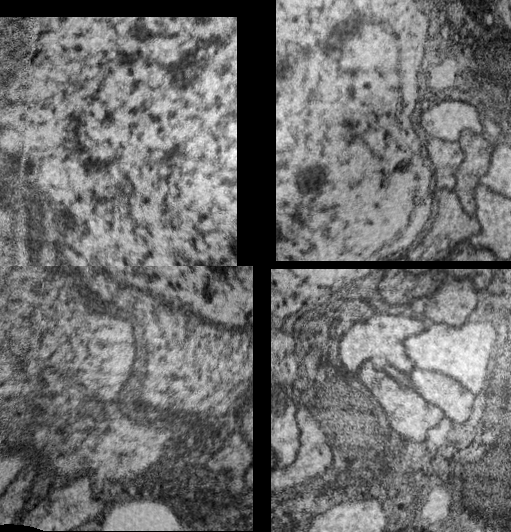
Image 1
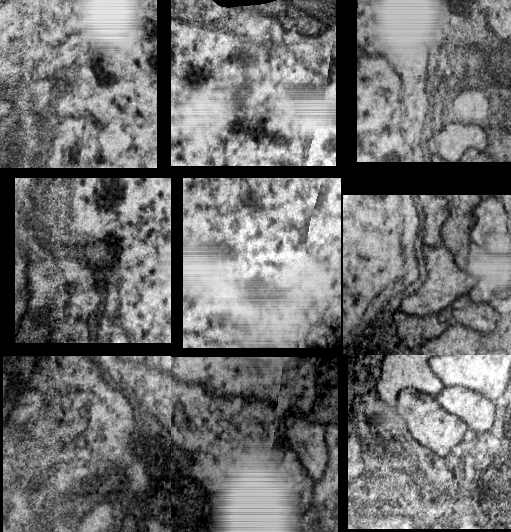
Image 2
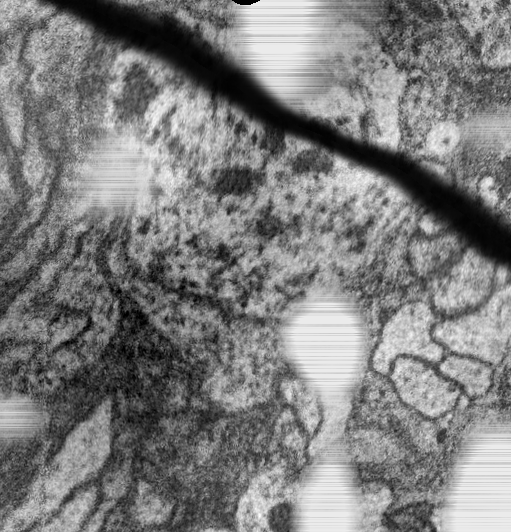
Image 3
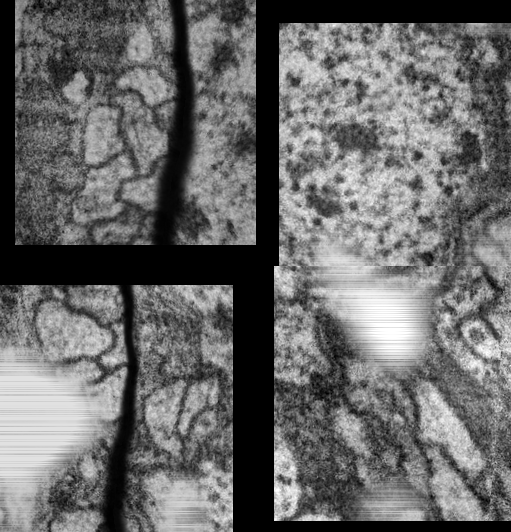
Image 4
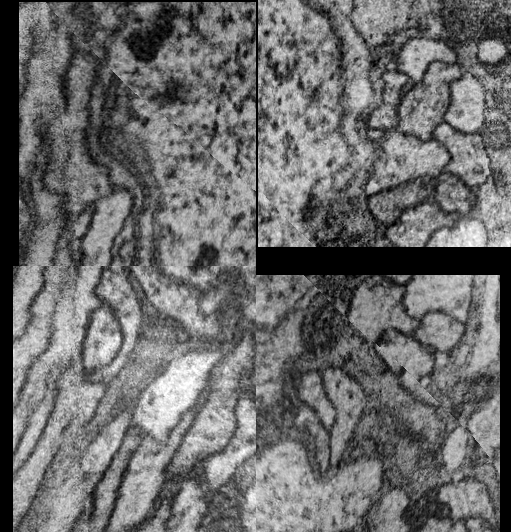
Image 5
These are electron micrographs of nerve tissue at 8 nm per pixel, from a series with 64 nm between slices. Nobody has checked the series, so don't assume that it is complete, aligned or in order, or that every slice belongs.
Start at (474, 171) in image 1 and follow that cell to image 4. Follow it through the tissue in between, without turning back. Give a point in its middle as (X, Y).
(146, 141)

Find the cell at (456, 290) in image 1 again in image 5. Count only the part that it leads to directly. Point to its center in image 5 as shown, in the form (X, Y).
(414, 228)

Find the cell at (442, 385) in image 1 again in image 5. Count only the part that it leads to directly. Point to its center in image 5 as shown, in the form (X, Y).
(442, 332)

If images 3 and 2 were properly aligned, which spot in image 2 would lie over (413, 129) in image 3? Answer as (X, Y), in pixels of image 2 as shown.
(440, 98)

